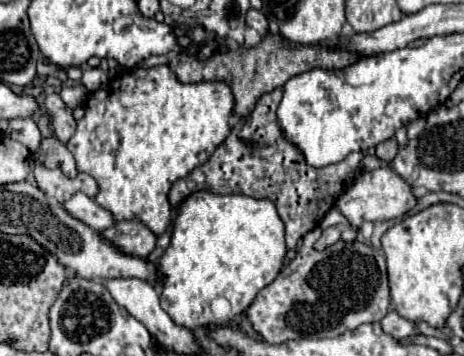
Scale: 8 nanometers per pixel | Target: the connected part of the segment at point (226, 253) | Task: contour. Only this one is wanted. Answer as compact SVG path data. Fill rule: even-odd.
M207 189L195 191L181 203L179 215L173 225L173 237L163 257L159 259L159 273L163 275L161 283L161 307L169 313L169 317L187 329L197 329L201 325L215 323L211 311L211 301L215 297L225 297L231 303L231 317L241 315L249 303L257 297L257 293L273 283L283 269L283 261L287 255L285 245L285 225L269 199L255 199L249 195L217 195Z

